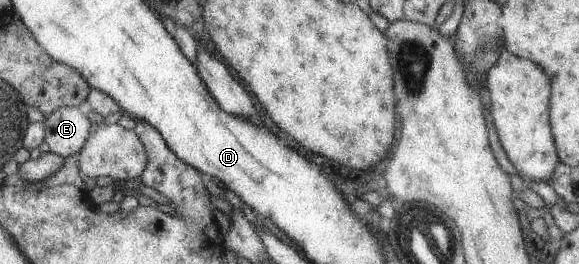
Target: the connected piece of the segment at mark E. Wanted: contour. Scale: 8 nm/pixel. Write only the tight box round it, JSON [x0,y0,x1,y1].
[43,106,92,159]

